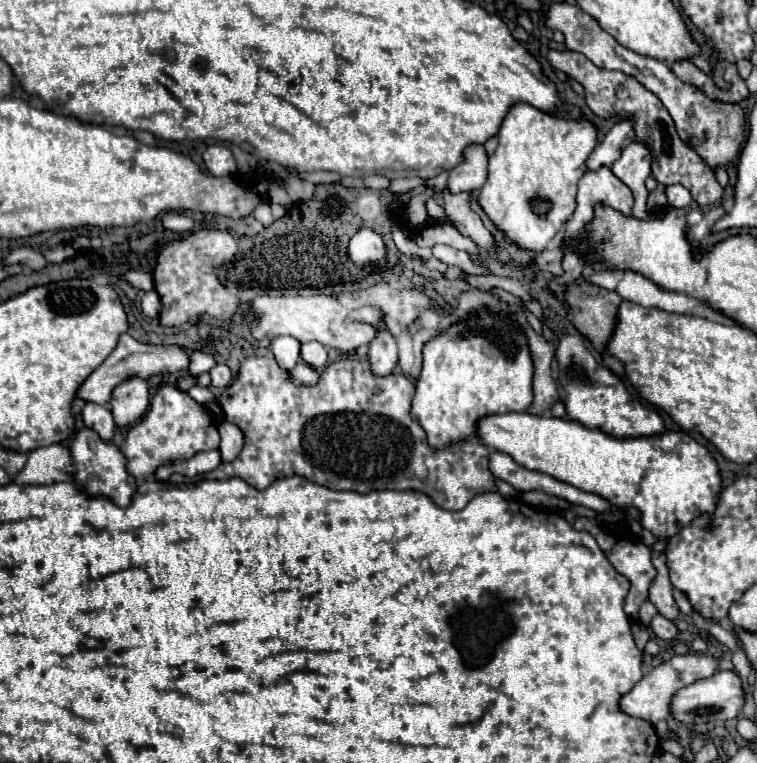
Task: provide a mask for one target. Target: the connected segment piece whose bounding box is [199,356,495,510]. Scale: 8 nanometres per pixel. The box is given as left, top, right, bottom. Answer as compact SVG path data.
M249 356L239 364L237 378L219 396L225 420L241 428L245 446L241 454L227 464L219 464L217 470L199 476L201 479L241 478L257 490L265 490L271 482L287 476L305 476L307 480L327 486L331 490L419 490L425 492L447 510L461 510L467 502L479 494L495 490L493 474L489 472L489 450L475 436L461 442L447 444L445 448L429 448L425 442L425 430L411 418L409 408L415 394L413 382L403 374L375 376L367 360L339 360L319 372L319 380L313 386L295 384L285 368L279 368L275 358Z

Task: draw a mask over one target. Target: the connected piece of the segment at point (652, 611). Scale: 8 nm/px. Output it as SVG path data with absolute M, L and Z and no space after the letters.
M645 600L643 604L641 604L641 608L639 608L639 620L645 624L645 626L649 626L649 622L651 622L651 618L657 614L657 608L649 602L649 600Z

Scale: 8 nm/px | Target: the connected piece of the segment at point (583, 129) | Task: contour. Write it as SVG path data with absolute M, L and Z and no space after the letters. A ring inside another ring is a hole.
M515 104L499 128L499 144L495 154L489 158L489 178L479 190L477 204L483 208L483 212L495 224L495 228L501 230L509 242L517 244L523 250L541 252L561 232L563 224L571 218L575 210L577 182L587 172L585 160L595 146L597 146L597 130L591 122L545 114L529 104ZM535 200L549 202L549 210L545 214L537 214L531 206Z

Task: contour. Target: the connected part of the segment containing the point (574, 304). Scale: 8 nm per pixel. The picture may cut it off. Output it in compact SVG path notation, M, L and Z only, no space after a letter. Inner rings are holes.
M581 284L581 286L569 286L567 290L567 320L591 342L591 346L601 354L603 358L603 364L615 372L617 376L625 378L625 366L623 362L619 362L615 356L607 354L607 344L615 332L615 326L617 326L617 310L619 310L619 304L621 304L621 296L613 290L605 290L605 288L599 288L599 286L593 286L593 284Z

